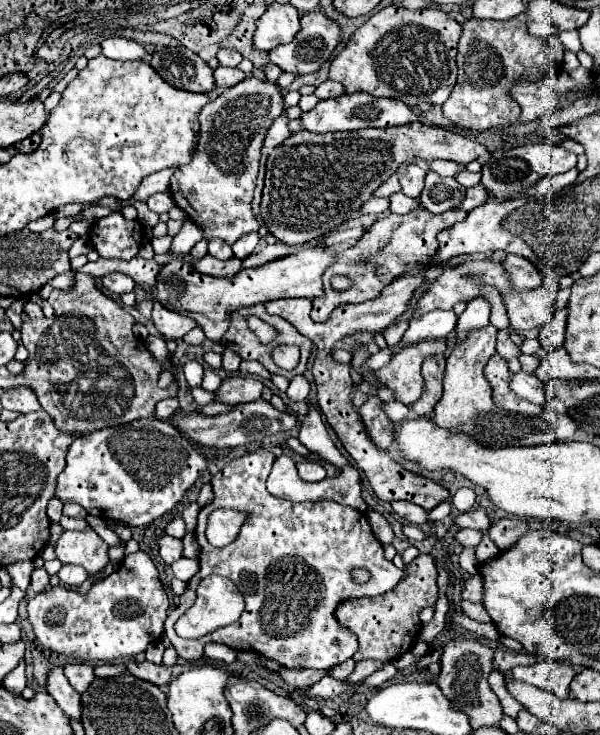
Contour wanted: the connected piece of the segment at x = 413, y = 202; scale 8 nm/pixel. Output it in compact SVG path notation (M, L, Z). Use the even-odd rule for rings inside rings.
M402 191L390 195L390 211L392 211L392 213L408 213L408 211L414 211L414 209L418 209L418 207L422 207L422 205L418 203L418 199L406 197Z

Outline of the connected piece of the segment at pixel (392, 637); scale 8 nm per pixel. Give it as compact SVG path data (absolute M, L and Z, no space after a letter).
M418 555L410 565L404 567L404 575L400 583L378 595L368 599L352 599L344 601L336 609L338 621L348 627L358 637L358 651L352 655L352 659L364 661L364 659L376 659L376 661L392 661L400 657L402 653L410 651L416 643L416 635L420 633L420 611L426 607L434 607L438 599L436 589L436 565L432 555Z

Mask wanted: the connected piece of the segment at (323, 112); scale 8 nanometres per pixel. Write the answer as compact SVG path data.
M356 93L356 95L340 95L336 99L318 101L318 105L300 115L302 127L312 133L330 133L330 131L356 131L364 127L392 127L418 121L418 117L396 99L376 99L372 95Z

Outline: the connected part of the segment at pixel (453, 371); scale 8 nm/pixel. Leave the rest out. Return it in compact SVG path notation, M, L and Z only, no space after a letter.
M488 325L480 331L474 331L466 343L456 345L452 355L446 361L444 373L444 395L434 407L434 423L442 429L462 431L468 437L476 437L482 447L502 449L502 447L526 447L556 441L552 427L546 419L512 415L504 409L498 409L492 401L492 385L484 375L484 367L490 357L496 353L496 333L498 329Z

